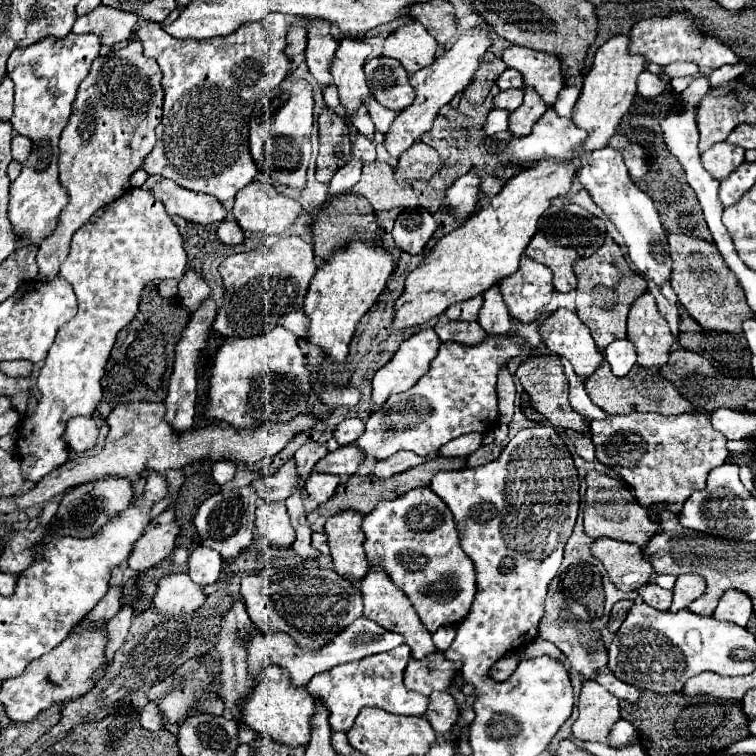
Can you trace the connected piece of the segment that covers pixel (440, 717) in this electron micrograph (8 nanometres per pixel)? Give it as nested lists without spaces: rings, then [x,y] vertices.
[[[432,692],[430,694],[428,712],[424,716],[438,734],[450,732],[458,720],[458,714],[460,714],[460,710],[456,706],[454,696],[450,696],[450,692]]]

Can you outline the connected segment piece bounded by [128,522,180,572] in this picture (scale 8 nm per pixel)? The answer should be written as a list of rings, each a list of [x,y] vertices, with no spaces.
[[[170,522],[170,524],[158,524],[154,528],[150,528],[134,546],[132,556],[128,558],[128,566],[136,572],[148,570],[152,566],[156,566],[158,562],[162,562],[164,558],[170,556],[170,552],[174,550],[174,542],[178,536],[178,524]]]

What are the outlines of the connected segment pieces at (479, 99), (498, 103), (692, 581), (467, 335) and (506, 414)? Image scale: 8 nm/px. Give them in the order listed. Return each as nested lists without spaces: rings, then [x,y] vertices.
[[[487,52],[481,59],[481,65],[474,74],[468,90],[464,90],[464,98],[470,104],[482,104],[484,98],[488,96],[490,88],[496,84],[498,76],[506,70],[508,66],[502,58]]]
[[[504,90],[504,92],[498,92],[492,100],[492,108],[500,108],[500,110],[506,110],[506,112],[514,112],[524,100],[524,90]]]
[[[686,574],[686,576],[678,576],[678,582],[674,586],[674,602],[670,606],[672,612],[684,610],[688,608],[688,604],[696,598],[700,598],[706,590],[706,582],[704,578],[696,576],[696,574]]]
[[[440,320],[436,324],[436,334],[440,342],[458,342],[474,346],[484,340],[486,332],[480,328],[478,322],[454,322],[454,320]]]
[[[506,368],[500,370],[498,376],[498,422],[510,424],[514,416],[514,380]]]

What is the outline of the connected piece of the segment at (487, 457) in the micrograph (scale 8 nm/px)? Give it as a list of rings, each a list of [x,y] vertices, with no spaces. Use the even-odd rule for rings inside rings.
[[[490,444],[490,446],[480,446],[474,454],[468,456],[468,466],[474,468],[474,466],[480,466],[480,464],[488,464],[492,460],[496,460],[502,452],[502,446],[496,446],[496,444]]]

